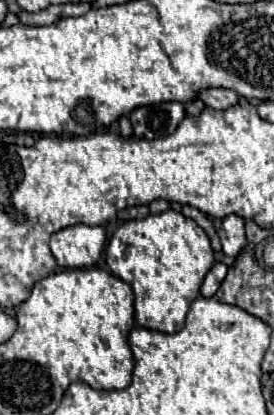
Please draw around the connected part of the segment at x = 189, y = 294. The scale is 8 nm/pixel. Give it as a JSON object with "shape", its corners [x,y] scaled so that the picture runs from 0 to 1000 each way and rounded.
{"shape":[[[602,506],[522,530],[449,535],[391,593],[391,641],[478,684],[493,704],[493,771],[507,786],[631,805],[668,795],[690,728],[726,713],[734,680],[777,641],[777,602],[748,554],[661,511]]]}

